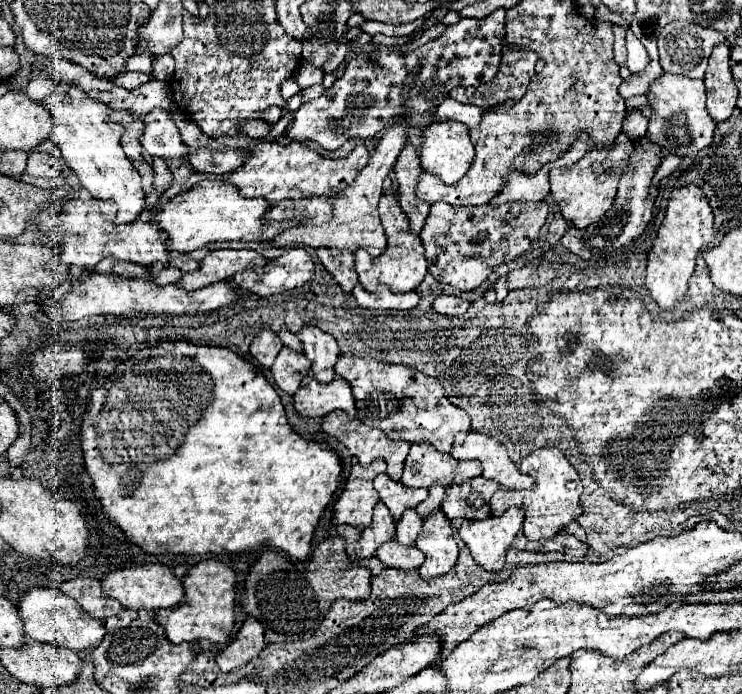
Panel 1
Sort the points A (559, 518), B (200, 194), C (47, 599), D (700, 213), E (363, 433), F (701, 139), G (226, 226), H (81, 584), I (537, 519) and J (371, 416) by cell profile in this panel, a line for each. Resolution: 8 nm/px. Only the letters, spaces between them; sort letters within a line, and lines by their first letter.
A I
B G
C
D
E
F
H
J

